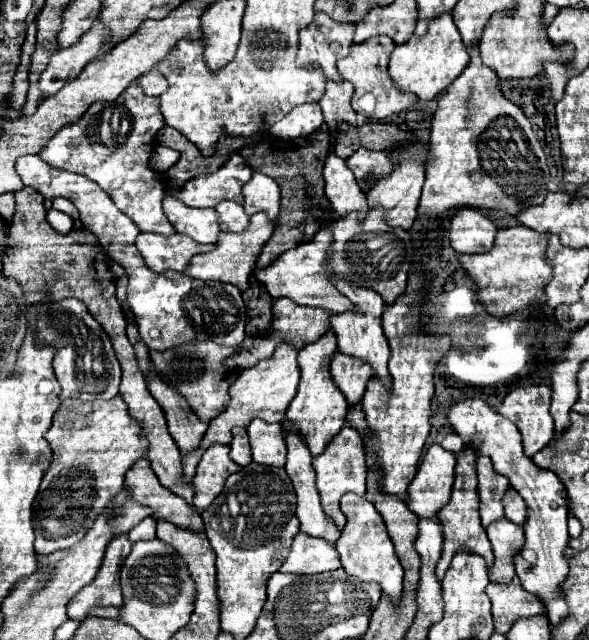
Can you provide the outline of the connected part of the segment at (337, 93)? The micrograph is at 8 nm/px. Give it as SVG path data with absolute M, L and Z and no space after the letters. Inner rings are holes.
M331 78L325 80L325 94L319 100L319 106L323 110L325 122L329 130L333 132L339 122L355 124L355 110L351 108L351 96L353 96L353 84L347 80L333 82Z

